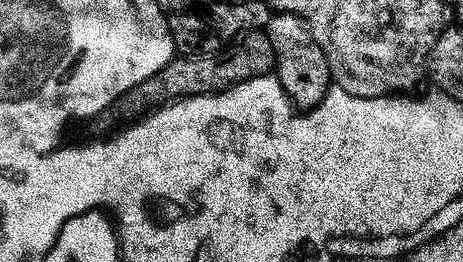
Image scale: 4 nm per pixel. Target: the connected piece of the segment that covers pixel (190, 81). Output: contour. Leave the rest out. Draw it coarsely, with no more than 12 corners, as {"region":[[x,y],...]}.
{"region":[[265,30],[174,58],[123,106],[156,110],[277,71]]}

